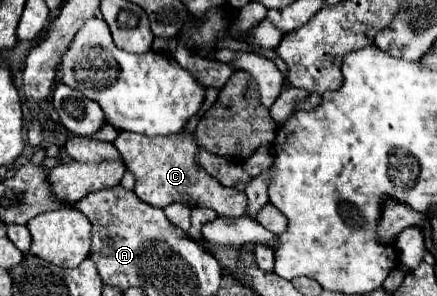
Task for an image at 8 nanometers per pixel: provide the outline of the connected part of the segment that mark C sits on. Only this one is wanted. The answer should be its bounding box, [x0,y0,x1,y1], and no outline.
[113,131,247,217]

